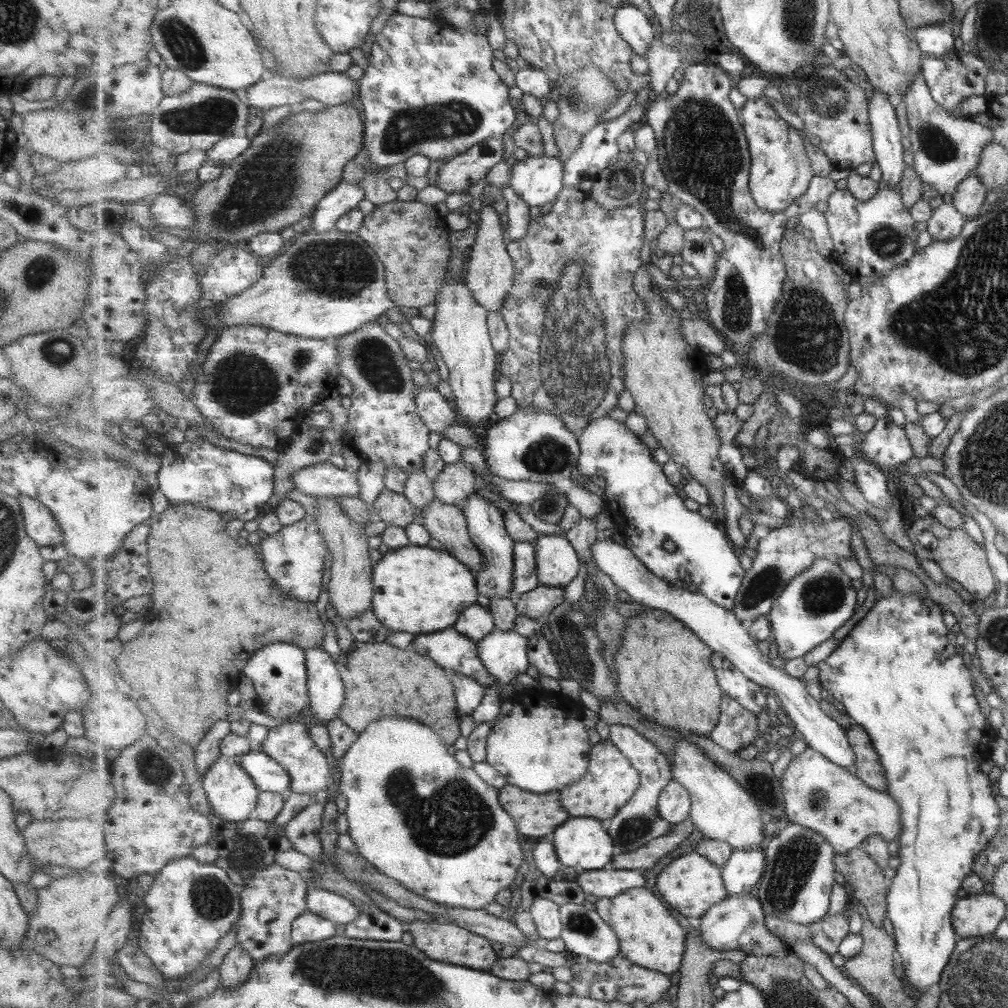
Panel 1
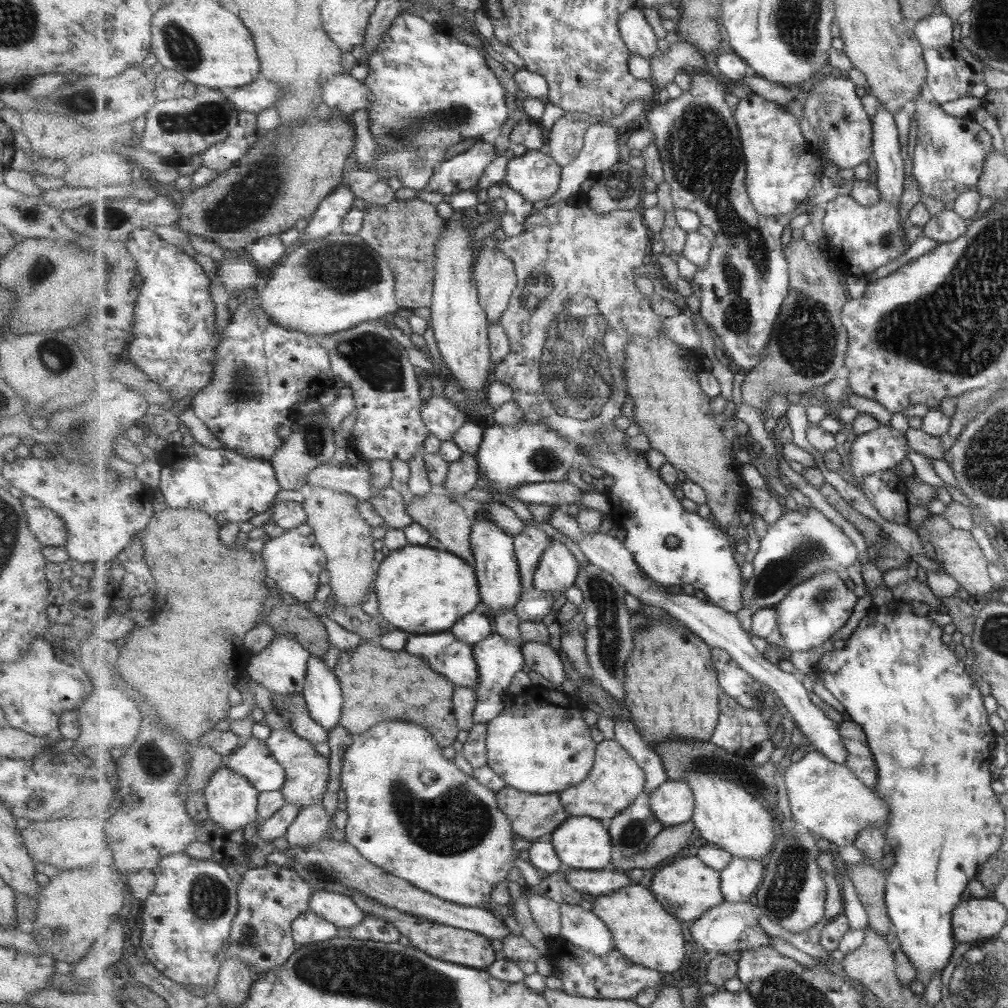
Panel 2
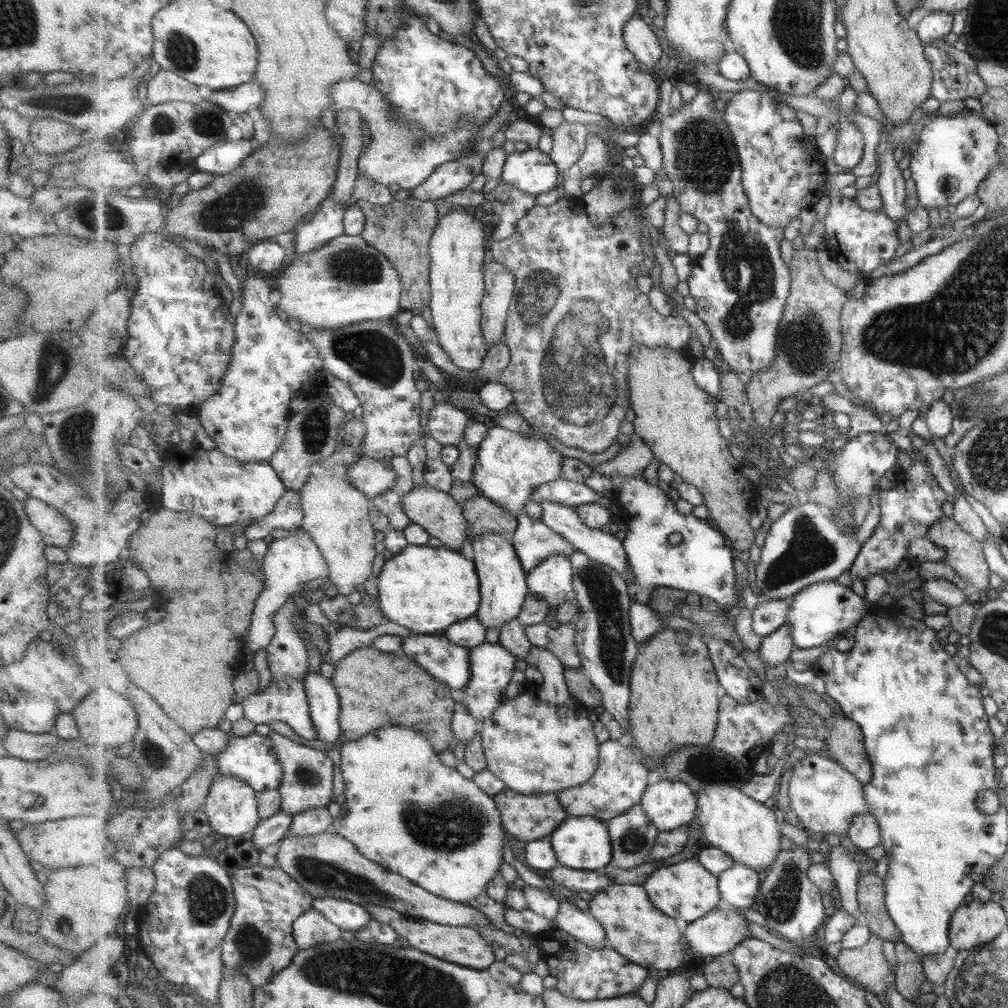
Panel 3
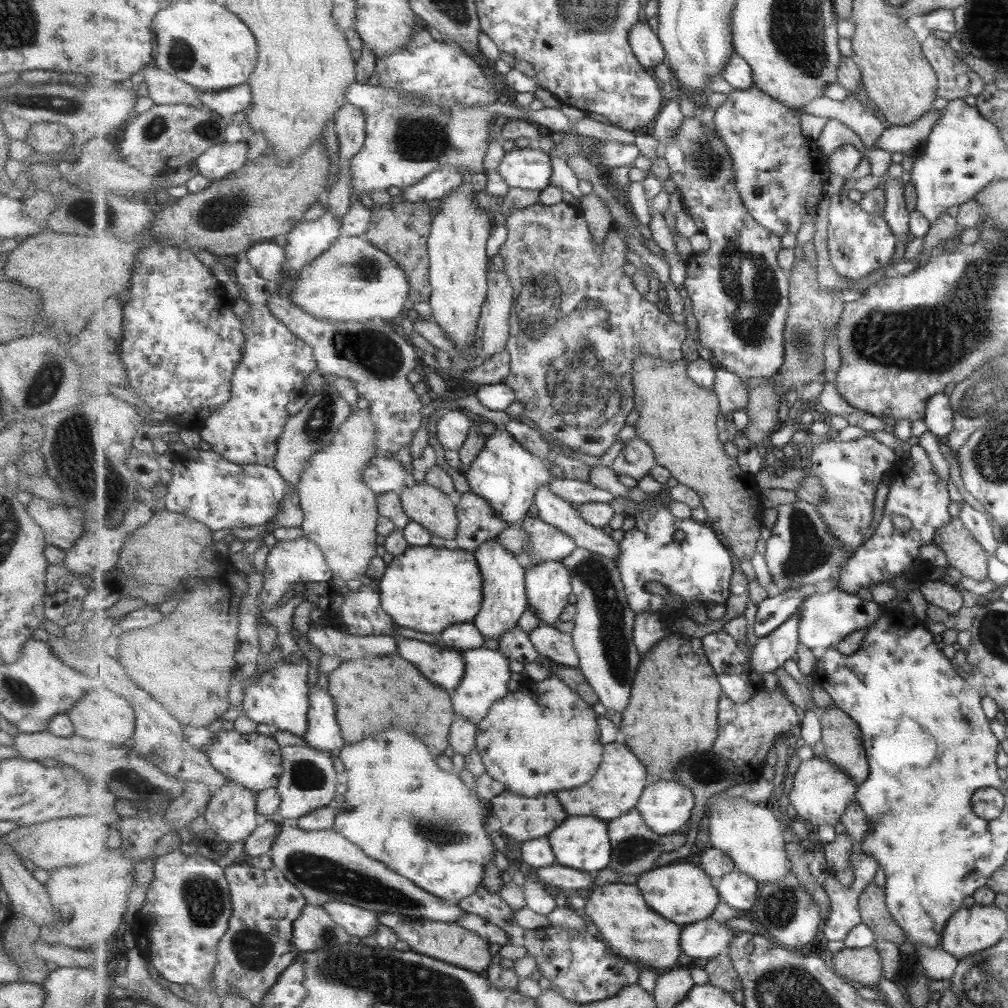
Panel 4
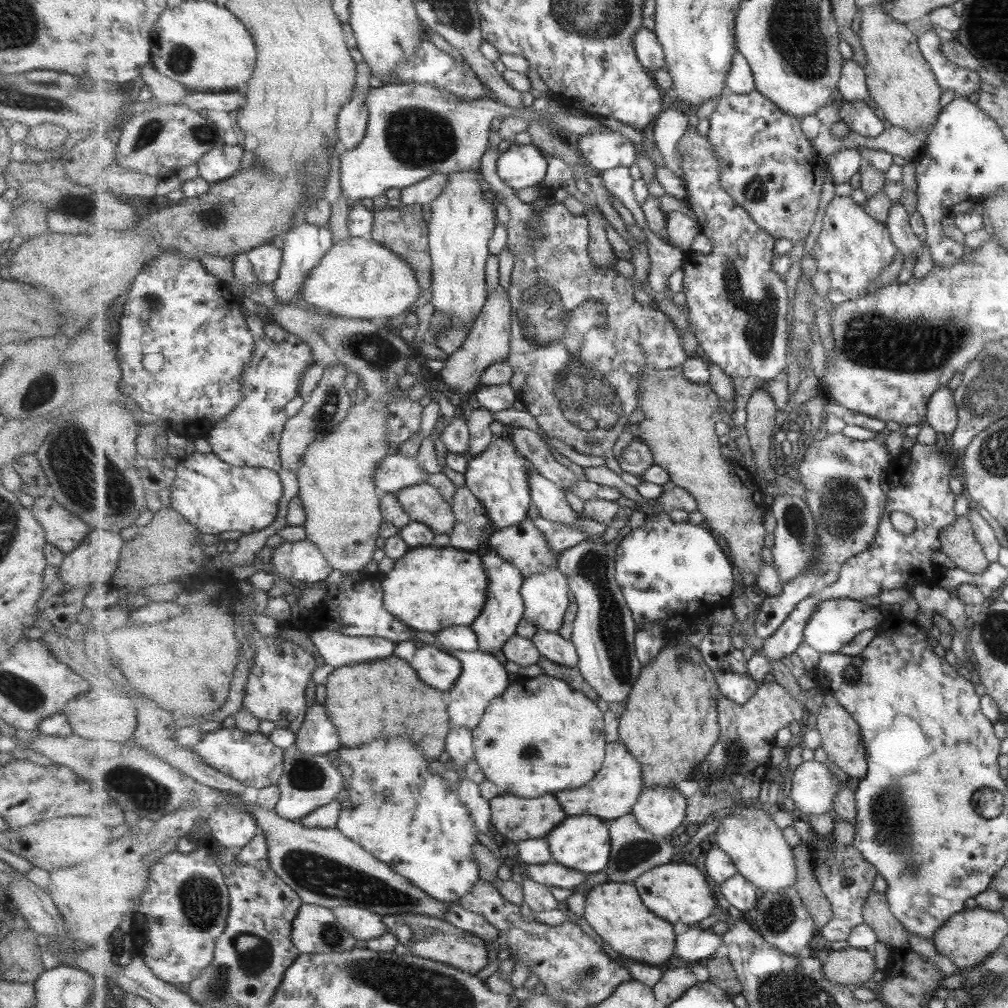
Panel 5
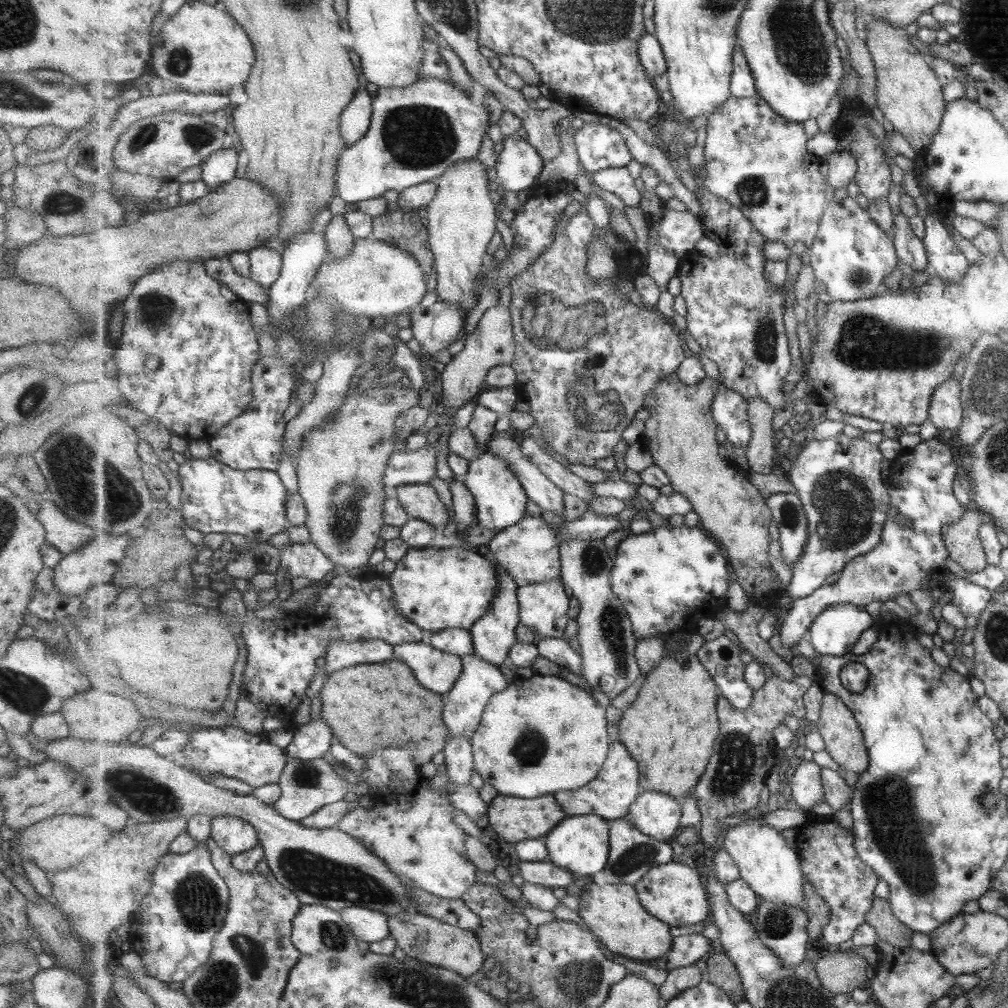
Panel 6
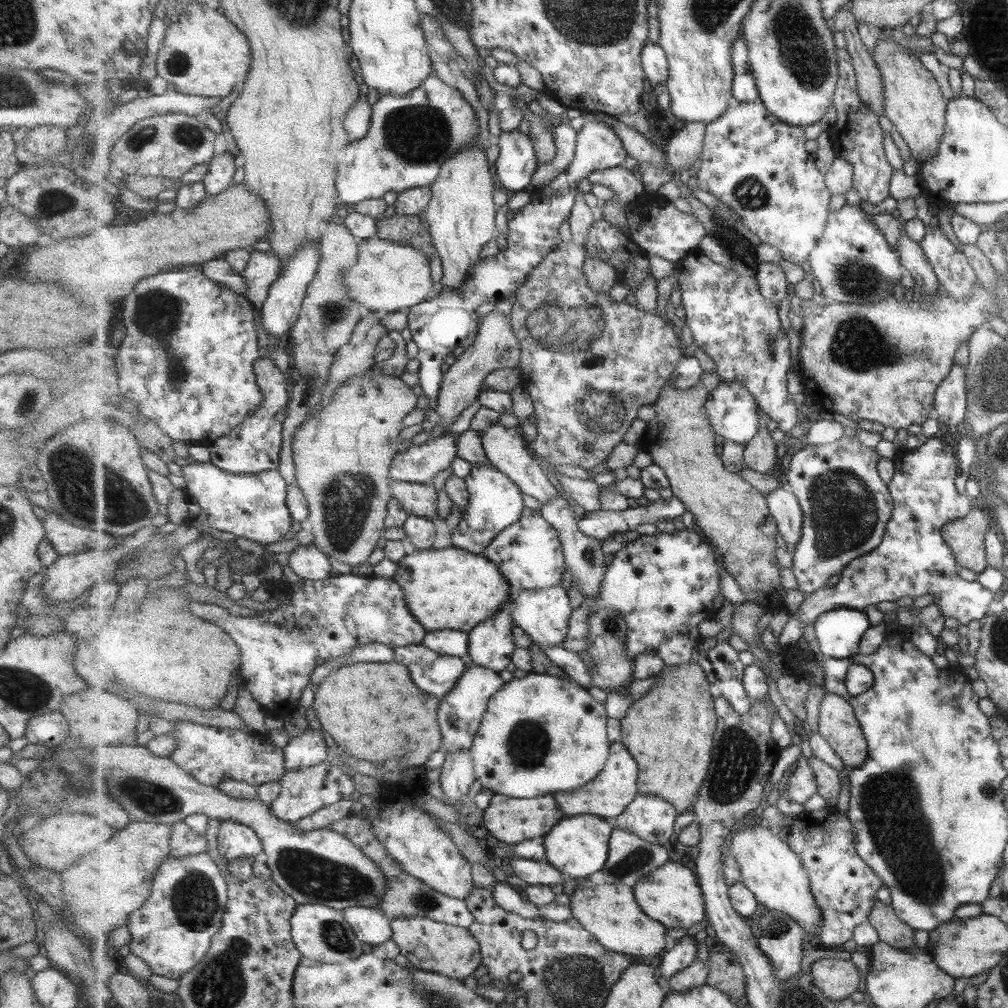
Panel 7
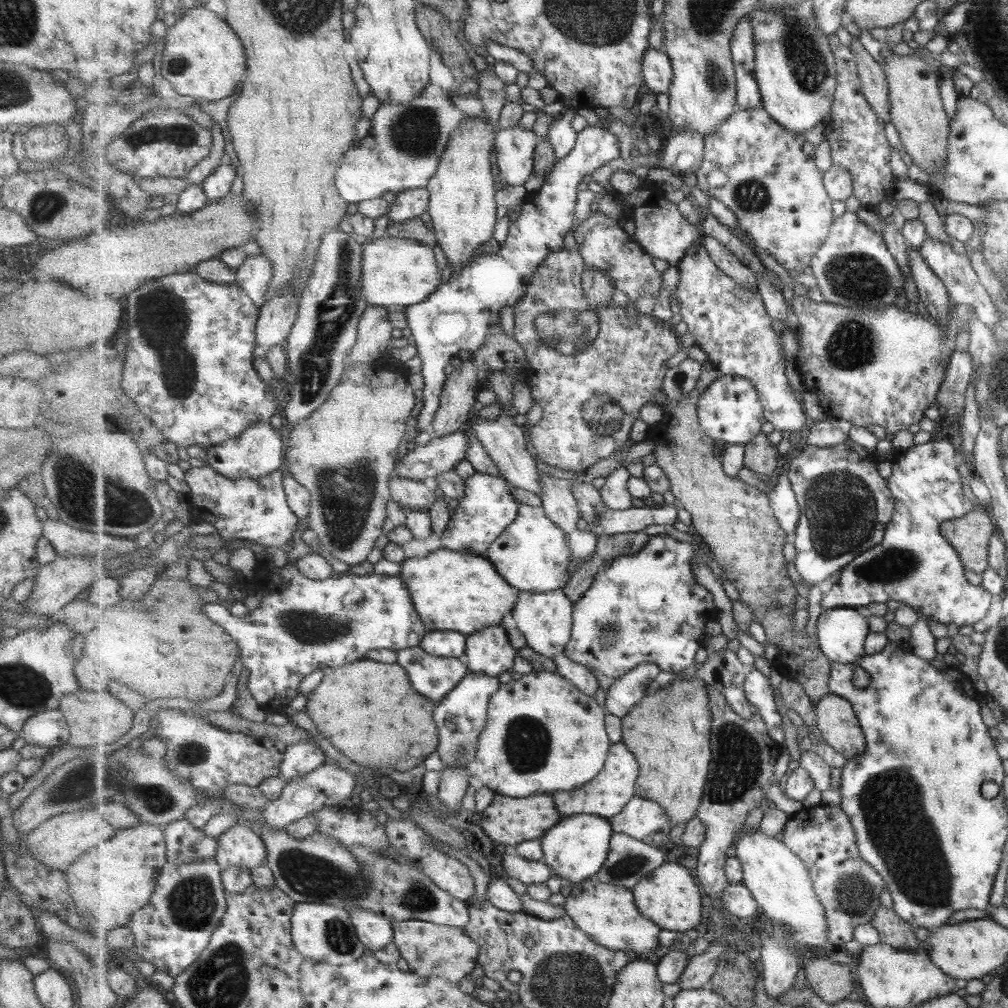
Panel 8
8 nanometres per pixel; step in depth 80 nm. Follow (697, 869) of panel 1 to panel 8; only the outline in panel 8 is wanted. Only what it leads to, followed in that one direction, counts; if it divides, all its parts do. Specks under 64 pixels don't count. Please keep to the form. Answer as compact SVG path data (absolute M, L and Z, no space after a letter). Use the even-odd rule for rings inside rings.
M668 860L635 888L634 899L641 914L651 919L657 926L676 933L687 932L691 928L701 927L705 921L701 920L703 918L703 900L701 900L703 896L697 886L698 883L694 872L689 872L681 864Z

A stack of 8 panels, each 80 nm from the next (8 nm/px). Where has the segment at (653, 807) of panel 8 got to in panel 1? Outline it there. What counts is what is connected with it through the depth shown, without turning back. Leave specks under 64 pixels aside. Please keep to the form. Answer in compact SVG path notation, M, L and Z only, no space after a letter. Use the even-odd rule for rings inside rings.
M673 779L661 792L658 809L667 822L678 825L691 816L692 805L687 787Z

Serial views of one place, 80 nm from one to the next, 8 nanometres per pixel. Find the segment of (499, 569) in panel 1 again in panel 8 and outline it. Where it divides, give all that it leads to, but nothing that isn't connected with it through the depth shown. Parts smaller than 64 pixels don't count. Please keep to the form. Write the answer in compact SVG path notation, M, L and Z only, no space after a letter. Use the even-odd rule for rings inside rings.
M490 626L468 636L466 642L465 664L470 672L499 676L511 672L518 651L506 633L506 627Z

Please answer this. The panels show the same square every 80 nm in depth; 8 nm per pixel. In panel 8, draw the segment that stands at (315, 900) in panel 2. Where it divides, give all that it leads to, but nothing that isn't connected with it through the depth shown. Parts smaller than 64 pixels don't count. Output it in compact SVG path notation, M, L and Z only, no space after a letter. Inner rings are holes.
M355 908L350 912L358 937L366 948L374 952L394 942L393 923L382 914L364 908Z

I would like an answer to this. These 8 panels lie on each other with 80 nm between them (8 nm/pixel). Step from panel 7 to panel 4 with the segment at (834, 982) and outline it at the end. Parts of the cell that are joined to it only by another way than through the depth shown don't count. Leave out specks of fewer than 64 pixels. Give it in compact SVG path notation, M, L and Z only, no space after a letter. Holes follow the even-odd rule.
M875 945L865 948L845 946L832 956L832 969L848 982L858 986L871 986L883 978L881 956Z

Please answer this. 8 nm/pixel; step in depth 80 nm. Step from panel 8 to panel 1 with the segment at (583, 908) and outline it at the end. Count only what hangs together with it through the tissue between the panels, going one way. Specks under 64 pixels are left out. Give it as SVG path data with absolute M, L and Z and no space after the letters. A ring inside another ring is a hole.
M647 888L626 890L615 898L594 899L596 911L609 923L620 940L620 950L636 965L663 974L679 972L685 960L687 932L675 920L669 906Z

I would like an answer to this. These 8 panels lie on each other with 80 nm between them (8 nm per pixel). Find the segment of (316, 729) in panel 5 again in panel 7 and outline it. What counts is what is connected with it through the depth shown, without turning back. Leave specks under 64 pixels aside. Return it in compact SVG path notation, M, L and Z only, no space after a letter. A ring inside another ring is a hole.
M313 729L292 738L284 748L286 770L299 770L329 760L330 752L323 736Z

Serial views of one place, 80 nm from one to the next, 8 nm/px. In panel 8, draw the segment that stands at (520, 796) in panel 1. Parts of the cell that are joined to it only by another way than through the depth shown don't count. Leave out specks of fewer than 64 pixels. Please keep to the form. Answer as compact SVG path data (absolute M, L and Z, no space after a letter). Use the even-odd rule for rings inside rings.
M499 794L493 799L493 804L483 810L481 826L495 842L503 843L513 850L522 842L543 838L543 834L555 824L559 824L561 818L563 816L559 814L555 800L551 796L541 794L541 796L531 796L531 798L507 798Z

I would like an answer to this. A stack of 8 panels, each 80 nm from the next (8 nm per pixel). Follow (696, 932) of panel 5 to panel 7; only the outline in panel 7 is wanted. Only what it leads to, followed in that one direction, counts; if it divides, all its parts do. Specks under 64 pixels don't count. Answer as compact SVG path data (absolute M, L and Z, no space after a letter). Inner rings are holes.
M684 936L670 946L660 964L660 974L664 979L669 982L678 972L689 968L697 960L697 942L693 936Z

